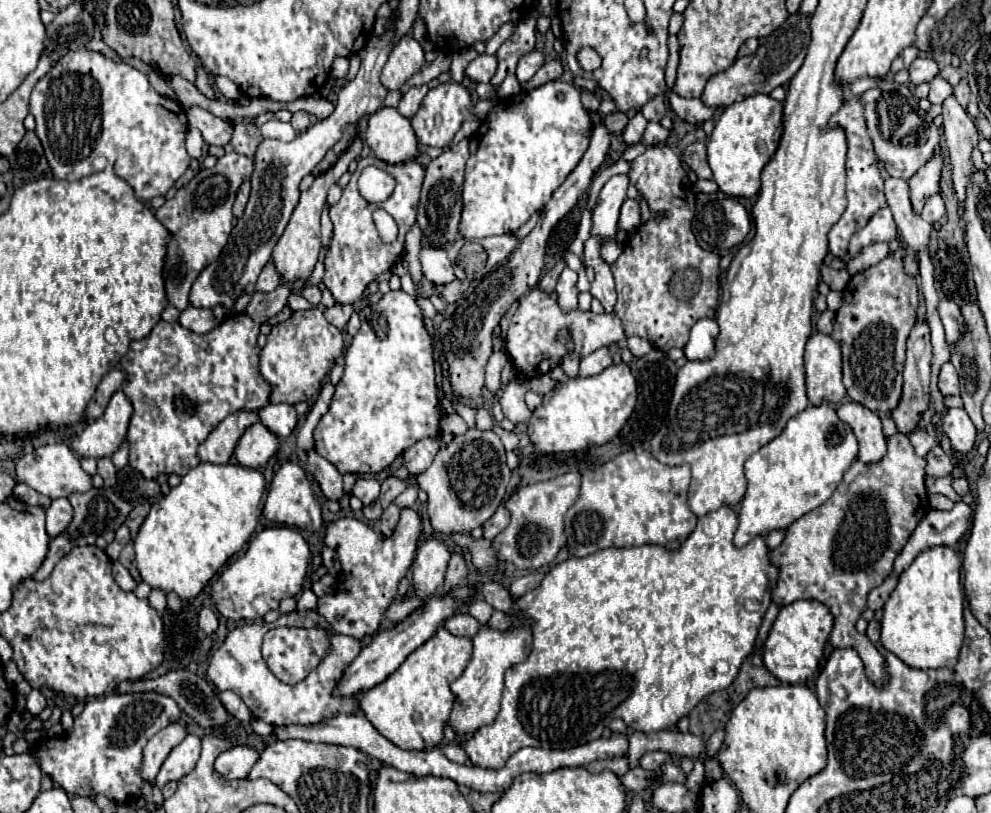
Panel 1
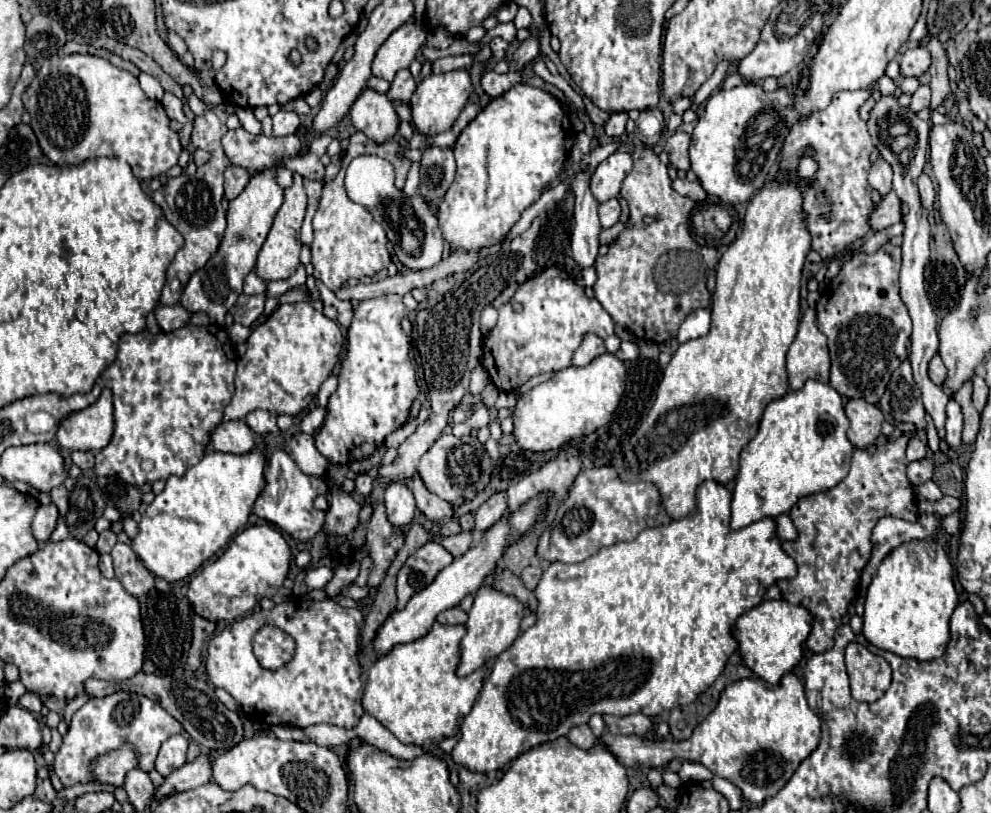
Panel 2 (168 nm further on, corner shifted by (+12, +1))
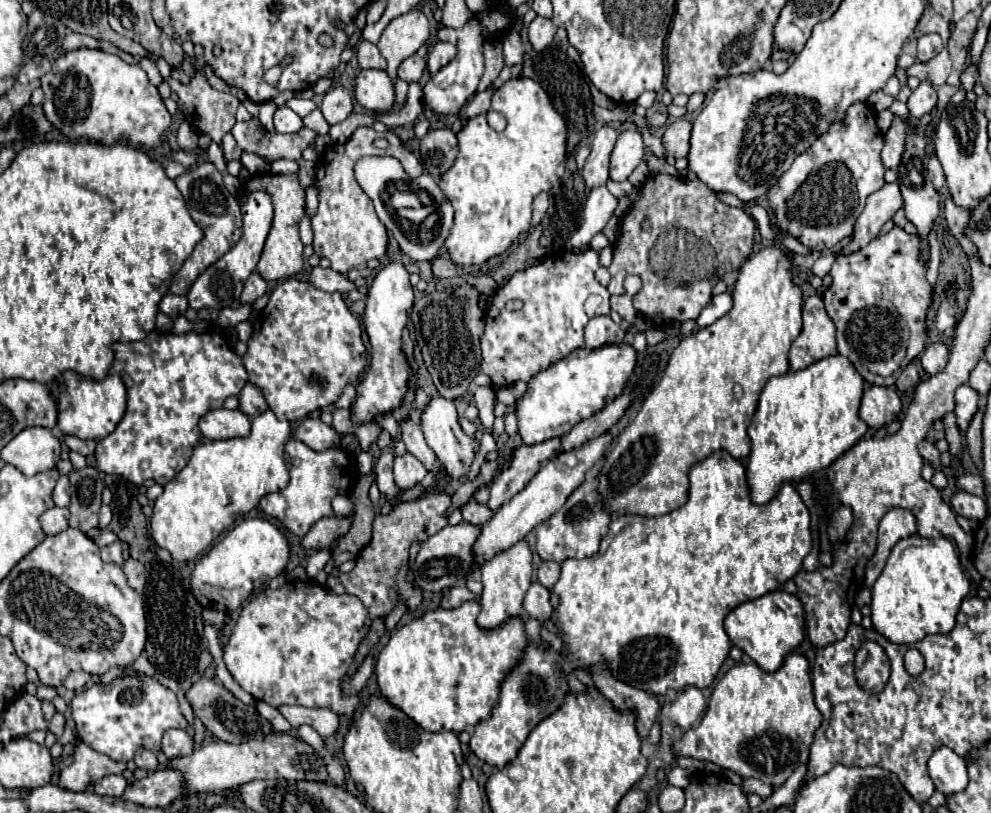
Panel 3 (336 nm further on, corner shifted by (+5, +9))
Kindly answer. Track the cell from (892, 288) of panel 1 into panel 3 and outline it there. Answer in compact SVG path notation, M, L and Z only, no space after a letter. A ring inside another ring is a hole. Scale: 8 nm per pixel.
M892 229L890 233L876 237L870 245L860 249L856 257L838 257L830 269L832 285L824 291L824 303L828 317L836 325L838 353L844 355L870 385L894 385L896 373L914 361L926 347L926 299L930 305L932 287L926 283L926 269L920 265L920 261L916 261L916 253L916 235L908 235L904 229Z

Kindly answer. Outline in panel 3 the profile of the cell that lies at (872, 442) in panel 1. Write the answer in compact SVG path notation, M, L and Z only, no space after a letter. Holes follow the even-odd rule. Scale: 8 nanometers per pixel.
M872 385L872 387L866 387L862 395L860 419L872 429L880 429L890 421L894 421L900 409L902 409L902 401L894 387Z

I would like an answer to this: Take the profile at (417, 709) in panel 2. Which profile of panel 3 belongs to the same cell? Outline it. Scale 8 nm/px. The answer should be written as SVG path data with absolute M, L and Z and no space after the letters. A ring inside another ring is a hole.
M468 601L460 609L438 607L400 627L380 651L376 677L382 697L424 731L460 733L488 717L504 669L520 657L520 649L528 643L520 617L508 619L498 629L484 631L476 625L478 613L478 601Z

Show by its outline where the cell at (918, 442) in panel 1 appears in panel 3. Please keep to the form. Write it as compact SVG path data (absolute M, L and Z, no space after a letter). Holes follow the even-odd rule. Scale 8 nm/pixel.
M924 439L924 441L918 445L918 451L920 451L920 455L922 455L930 465L938 465L938 463L940 463L940 451L936 449L934 443L930 443L930 441Z

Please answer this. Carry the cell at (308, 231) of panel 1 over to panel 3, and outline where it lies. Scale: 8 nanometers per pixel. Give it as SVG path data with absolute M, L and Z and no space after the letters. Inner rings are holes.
M262 173L262 175L256 175L250 181L246 181L246 189L264 189L266 193L272 193L272 203L274 203L274 221L272 221L272 229L268 233L262 257L258 261L258 273L266 281L280 281L280 279L294 277L302 269L302 263L304 263L304 259L302 259L304 245L300 241L298 225L304 217L306 193L298 181L298 173L292 173L292 175Z

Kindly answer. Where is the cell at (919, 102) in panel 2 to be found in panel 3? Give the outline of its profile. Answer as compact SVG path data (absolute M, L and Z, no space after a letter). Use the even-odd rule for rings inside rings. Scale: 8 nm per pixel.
M922 81L918 85L918 89L912 91L912 95L910 95L910 99L908 99L906 105L908 105L912 117L920 119L924 113L930 113L932 111L932 107L936 105L936 101L938 101L936 89L928 81Z

